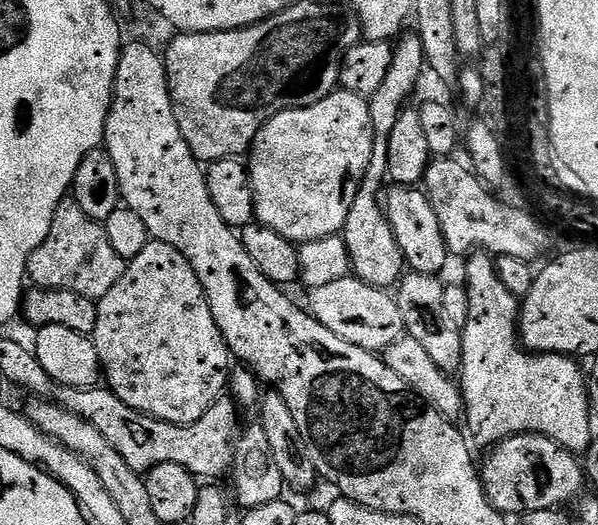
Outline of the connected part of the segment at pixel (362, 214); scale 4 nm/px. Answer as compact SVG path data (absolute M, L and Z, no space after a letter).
M411 36L411 38L402 40L400 39L394 47L393 64L389 66L389 74L385 74L385 79L381 82L377 94L373 94L369 98L369 118L376 135L375 145L371 161L365 170L365 178L357 190L357 198L353 198L353 206L349 206L349 218L345 218L345 226L341 233L345 246L349 250L351 270L354 276L367 284L372 284L374 288L384 290L398 285L405 272L401 246L397 246L393 226L389 226L389 218L385 214L381 199L385 192L385 185L389 180L386 137L393 131L393 125L403 113L403 109L408 107L410 100L407 99L414 94L423 72L425 76L426 65L424 50L419 38Z

